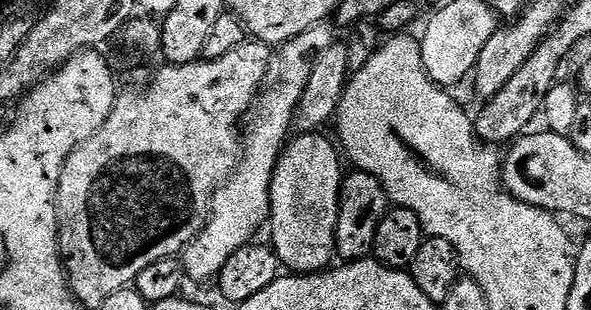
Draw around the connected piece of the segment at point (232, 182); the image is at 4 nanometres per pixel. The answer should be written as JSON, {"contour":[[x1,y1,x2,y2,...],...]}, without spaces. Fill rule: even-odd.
{"contour":[[319,22,314,28,294,36,294,40,284,43,278,50,278,66,284,82,269,85,261,93,255,107,256,123,246,130,246,141,242,146,240,162,225,186,219,187,214,199,214,209,208,223,197,238,185,248,182,255,184,272,196,282,219,279,222,268,238,248,249,245,260,230,260,225,270,218,270,188,274,168,280,159,280,152,289,141,288,129,293,129,296,105,302,100,302,92,310,80,312,62,338,41,338,34,328,22]]}

